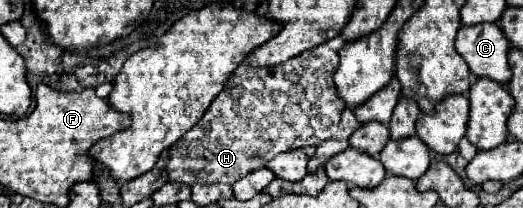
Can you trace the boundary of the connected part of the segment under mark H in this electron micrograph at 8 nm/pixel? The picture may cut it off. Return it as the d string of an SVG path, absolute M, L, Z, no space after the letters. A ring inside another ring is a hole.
M326 43L308 49L290 61L272 67L252 67L240 65L238 71L228 79L224 91L214 99L210 111L206 111L206 127L194 125L180 143L170 149L170 163L168 163L168 177L176 183L236 183L244 175L266 167L270 159L278 153L286 153L292 149L300 149L306 145L318 145L330 139L338 131L340 115L346 109L342 103L336 85L334 85L334 71L338 67L338 53L330 49Z

